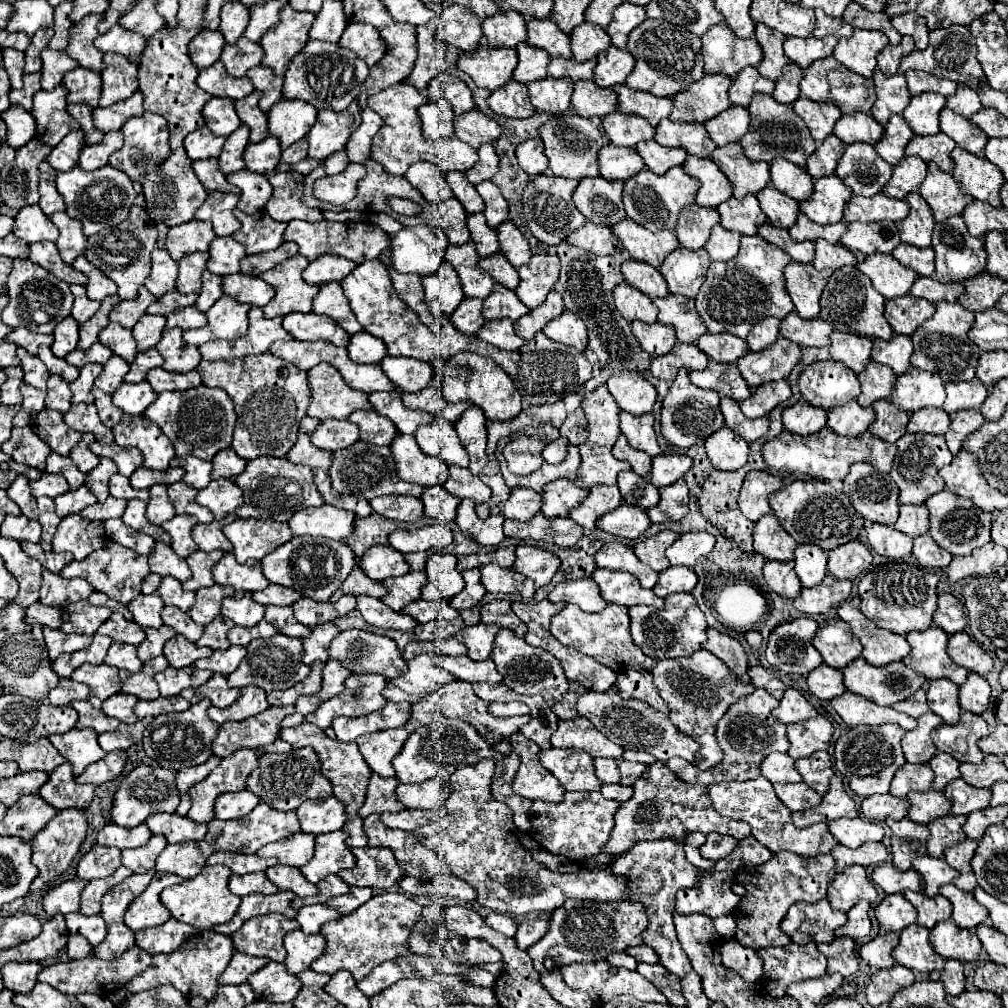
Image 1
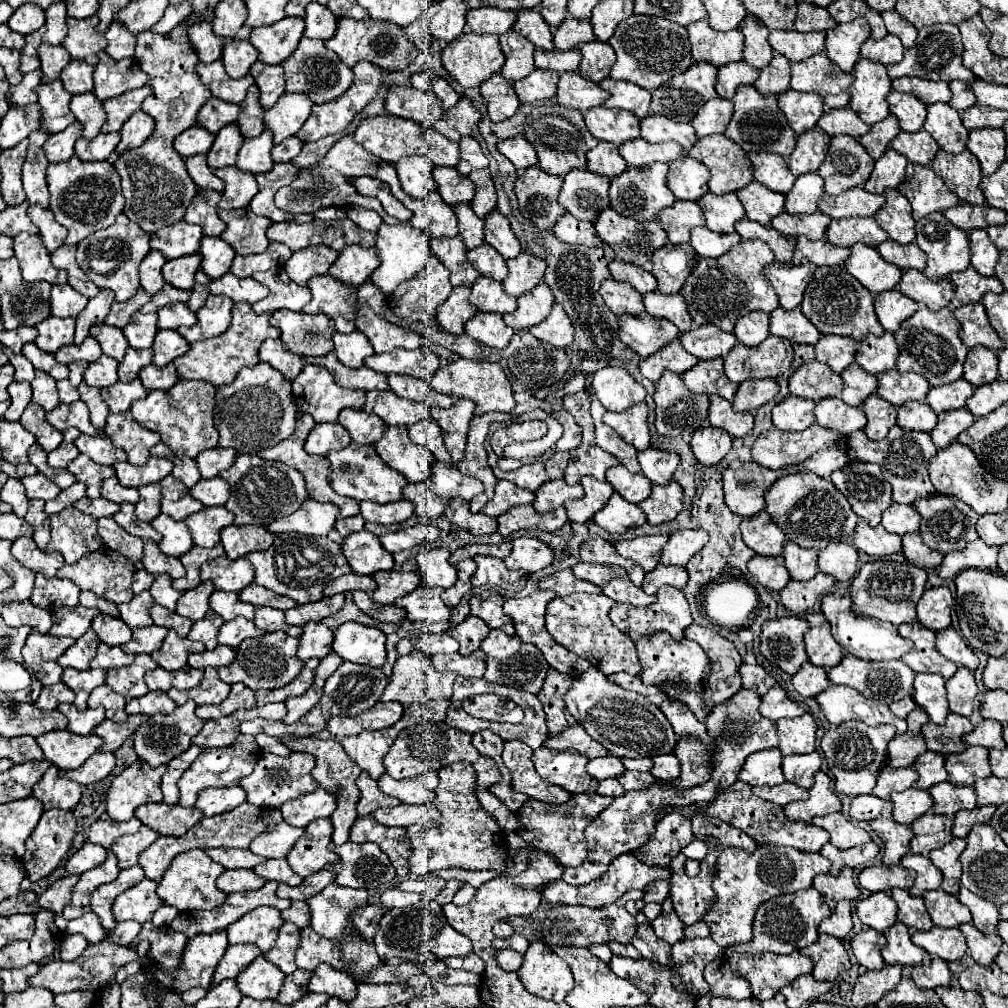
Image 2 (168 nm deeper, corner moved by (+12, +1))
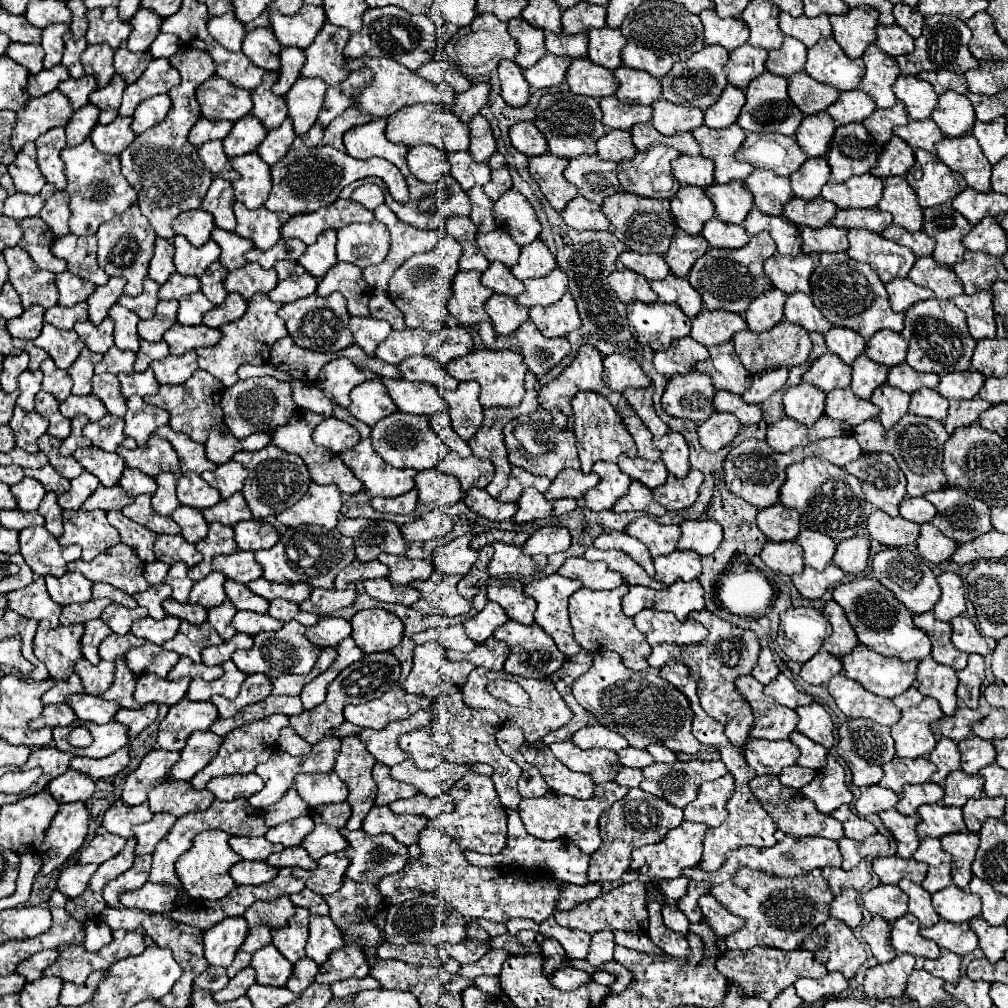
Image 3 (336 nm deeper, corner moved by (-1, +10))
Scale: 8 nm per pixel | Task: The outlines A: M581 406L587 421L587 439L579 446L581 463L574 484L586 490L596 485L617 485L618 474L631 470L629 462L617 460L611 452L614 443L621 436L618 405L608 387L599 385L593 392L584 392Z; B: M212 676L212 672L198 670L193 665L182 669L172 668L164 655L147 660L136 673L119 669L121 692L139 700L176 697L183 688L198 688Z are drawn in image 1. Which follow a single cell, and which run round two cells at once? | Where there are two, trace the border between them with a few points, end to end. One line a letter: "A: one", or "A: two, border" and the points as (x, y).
A: one
B: two, border (168, 664), (154, 675), (160, 697)

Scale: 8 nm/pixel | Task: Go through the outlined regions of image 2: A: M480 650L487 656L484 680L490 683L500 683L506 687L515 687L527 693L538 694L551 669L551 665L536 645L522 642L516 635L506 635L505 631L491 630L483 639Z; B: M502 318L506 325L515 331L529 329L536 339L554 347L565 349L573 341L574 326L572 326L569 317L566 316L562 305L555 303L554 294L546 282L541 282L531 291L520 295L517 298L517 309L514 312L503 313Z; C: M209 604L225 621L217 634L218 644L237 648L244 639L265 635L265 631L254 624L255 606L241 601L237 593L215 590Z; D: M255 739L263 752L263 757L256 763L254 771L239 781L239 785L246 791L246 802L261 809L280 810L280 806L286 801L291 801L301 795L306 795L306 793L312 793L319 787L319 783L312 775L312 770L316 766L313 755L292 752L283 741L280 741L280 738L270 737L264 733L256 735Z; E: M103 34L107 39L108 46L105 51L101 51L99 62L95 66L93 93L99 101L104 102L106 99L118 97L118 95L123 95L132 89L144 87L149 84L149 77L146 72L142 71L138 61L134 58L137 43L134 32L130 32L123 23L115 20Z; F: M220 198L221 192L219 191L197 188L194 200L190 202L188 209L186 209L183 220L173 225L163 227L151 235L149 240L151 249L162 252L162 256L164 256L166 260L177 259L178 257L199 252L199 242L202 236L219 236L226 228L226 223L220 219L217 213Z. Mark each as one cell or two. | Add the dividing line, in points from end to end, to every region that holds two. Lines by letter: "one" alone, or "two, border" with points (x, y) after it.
A: one
B: two, border (554, 302), (548, 314), (528, 328)
C: two, border (252, 620), (248, 620), (245, 617), (236, 617), (225, 621)
D: two, border (293, 752), (286, 756), (271, 752), (263, 754)
E: two, border (105, 52), (118, 60), (126, 57), (133, 58)
F: two, border (183, 220), (197, 224), (201, 228), (203, 235)

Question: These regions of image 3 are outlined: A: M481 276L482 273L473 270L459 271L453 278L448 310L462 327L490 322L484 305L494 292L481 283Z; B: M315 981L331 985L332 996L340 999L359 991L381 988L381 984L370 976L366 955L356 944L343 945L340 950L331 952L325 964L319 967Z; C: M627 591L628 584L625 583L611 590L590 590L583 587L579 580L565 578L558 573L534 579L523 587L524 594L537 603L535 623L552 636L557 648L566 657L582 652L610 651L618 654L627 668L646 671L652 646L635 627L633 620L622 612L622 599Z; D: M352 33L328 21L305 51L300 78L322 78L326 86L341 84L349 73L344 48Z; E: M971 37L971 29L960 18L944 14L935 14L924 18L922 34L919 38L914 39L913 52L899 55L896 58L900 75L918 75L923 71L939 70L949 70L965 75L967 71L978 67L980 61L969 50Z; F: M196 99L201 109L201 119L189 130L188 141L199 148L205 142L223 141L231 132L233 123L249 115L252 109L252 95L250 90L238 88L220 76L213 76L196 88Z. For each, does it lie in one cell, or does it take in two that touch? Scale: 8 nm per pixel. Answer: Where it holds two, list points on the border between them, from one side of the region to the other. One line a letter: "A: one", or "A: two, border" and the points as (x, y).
A: one
B: two, border (369, 975), (361, 978), (349, 977), (341, 979), (331, 985)
C: two, border (582, 587), (579, 587), (568, 598), (567, 614), (572, 636), (584, 651)
D: one
E: one
F: two, border (202, 117), (207, 119), (225, 119), (232, 123)

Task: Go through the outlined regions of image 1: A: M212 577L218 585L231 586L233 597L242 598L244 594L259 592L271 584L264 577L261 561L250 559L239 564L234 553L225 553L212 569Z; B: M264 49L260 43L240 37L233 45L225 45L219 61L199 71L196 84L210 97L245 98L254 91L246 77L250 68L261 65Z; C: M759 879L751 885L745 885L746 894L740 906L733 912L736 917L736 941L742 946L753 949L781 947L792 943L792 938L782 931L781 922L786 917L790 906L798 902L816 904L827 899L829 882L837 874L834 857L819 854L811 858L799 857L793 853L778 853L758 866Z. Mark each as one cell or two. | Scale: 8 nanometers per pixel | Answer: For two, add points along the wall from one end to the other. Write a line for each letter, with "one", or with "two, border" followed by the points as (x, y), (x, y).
A: one
B: two, border (219, 61), (232, 75), (244, 75)
C: one

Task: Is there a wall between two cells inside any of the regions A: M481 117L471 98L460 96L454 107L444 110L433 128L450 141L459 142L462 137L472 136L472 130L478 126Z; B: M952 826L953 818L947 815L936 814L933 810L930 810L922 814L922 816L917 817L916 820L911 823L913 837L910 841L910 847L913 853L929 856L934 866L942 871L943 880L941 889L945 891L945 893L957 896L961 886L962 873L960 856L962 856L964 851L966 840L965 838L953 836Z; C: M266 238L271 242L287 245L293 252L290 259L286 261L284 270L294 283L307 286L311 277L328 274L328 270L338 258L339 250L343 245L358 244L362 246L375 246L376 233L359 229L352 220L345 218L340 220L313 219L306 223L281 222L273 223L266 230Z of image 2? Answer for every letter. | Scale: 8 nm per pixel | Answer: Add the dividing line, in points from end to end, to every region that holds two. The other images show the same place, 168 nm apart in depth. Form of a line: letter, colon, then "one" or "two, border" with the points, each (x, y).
A: one
B: two, border (952, 835), (947, 842), (934, 848), (929, 855)
C: two, border (293, 252), (310, 244), (318, 243), (328, 245), (337, 252)

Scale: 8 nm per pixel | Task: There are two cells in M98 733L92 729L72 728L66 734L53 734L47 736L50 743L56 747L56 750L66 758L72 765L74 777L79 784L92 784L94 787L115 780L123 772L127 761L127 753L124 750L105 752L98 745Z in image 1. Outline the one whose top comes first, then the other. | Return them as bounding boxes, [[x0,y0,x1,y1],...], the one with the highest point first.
[[47,728,107,777],[75,751,127,787]]

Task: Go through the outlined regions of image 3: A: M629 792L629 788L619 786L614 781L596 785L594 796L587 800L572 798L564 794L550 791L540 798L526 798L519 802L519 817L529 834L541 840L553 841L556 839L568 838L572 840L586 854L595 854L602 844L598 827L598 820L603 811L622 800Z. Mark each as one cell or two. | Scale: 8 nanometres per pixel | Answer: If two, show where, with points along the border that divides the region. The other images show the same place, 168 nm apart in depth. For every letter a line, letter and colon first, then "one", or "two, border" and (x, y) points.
A: one

